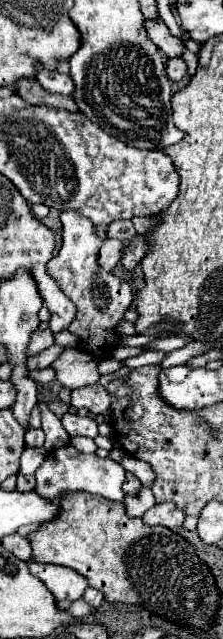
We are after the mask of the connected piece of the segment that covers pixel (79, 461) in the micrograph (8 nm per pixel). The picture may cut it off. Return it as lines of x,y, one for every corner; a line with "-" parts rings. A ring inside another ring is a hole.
66,445
46,455
46,461
40,465
36,473
36,493
46,499
58,499
64,491
90,491
110,501
122,501
124,473
126,473
124,467
114,463
112,459
100,459
98,455
84,455
76,451
72,445

